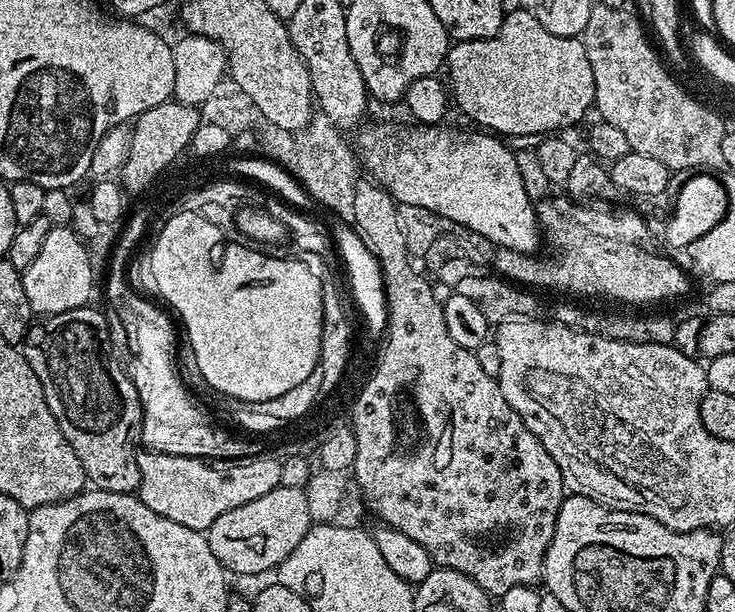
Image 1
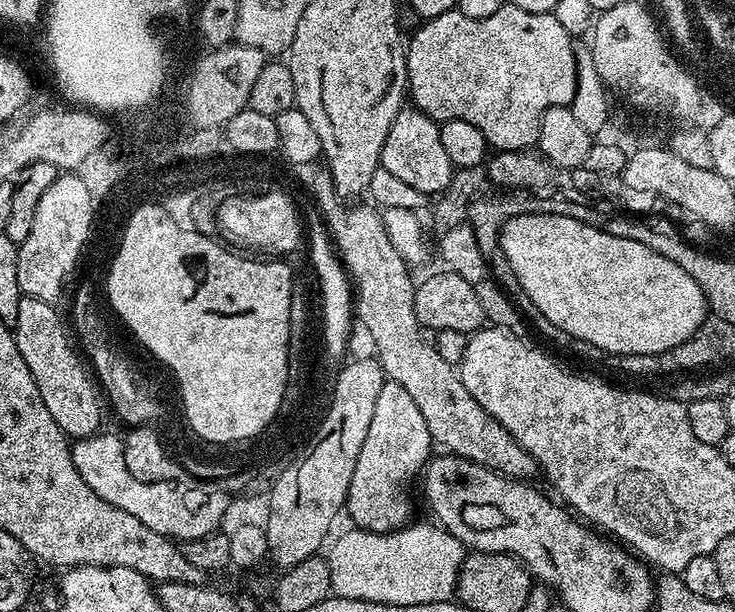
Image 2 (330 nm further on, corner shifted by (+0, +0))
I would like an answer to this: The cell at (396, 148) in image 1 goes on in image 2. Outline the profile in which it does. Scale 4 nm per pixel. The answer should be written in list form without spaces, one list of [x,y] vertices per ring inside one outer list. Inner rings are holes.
[[[562,213],[556,214],[522,214],[512,216],[505,220],[504,227],[500,230],[500,241],[502,250],[506,254],[506,262],[510,262],[510,270],[514,270],[514,278],[522,286],[524,295],[534,302],[536,312],[544,316],[550,322],[554,322],[557,333],[565,332],[568,336],[573,336],[576,340],[585,340],[588,344],[593,344],[600,352],[612,352],[613,357],[617,356],[657,356],[663,352],[671,352],[674,346],[686,342],[694,333],[702,327],[705,320],[709,319],[710,309],[707,298],[705,298],[702,287],[678,266],[670,258],[662,258],[655,250],[650,250],[650,246],[642,246],[639,242],[634,242],[628,238],[615,237],[614,234],[606,233],[603,227],[597,226],[587,219],[580,220],[579,215],[568,216]]]

